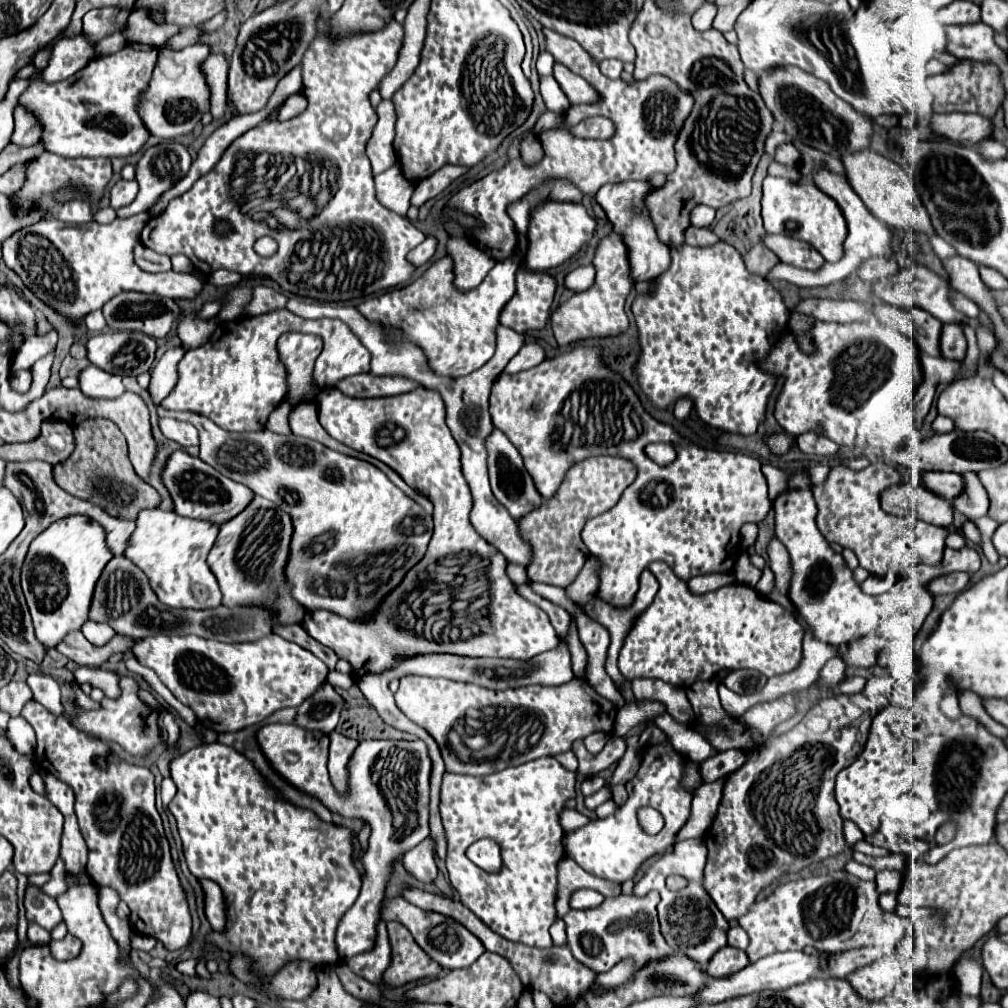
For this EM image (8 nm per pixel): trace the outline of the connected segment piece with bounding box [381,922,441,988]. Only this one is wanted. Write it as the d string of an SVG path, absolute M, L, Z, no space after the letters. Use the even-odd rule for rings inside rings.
M387 922L387 934L391 942L391 964L383 972L383 986L403 986L407 982L437 976L441 966L431 960L413 940L411 932L399 922Z

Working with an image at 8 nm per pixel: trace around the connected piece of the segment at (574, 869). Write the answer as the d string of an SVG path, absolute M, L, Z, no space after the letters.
M563 858L559 862L559 894L557 894L557 904L555 910L559 918L563 918L569 912L569 896L579 890L579 888L591 888L601 892L603 896L617 896L619 892L613 882L605 882L603 878L595 878L593 874L587 874L575 860Z

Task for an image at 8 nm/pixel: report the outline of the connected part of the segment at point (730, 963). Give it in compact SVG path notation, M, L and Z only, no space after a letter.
M725 946L725 948L717 950L717 954L705 966L705 972L711 978L725 978L729 974L739 972L747 964L749 964L749 958L747 958L747 954L743 950L733 948L733 946Z

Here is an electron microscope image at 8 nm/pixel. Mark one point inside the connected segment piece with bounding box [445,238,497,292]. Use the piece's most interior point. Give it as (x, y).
(470, 266)

